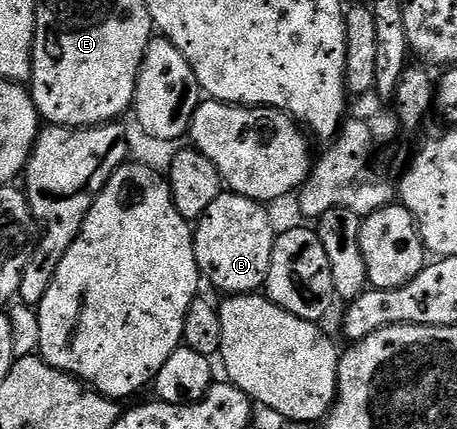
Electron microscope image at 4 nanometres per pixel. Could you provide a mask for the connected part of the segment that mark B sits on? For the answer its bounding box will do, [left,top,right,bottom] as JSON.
[194,193,276,296]

